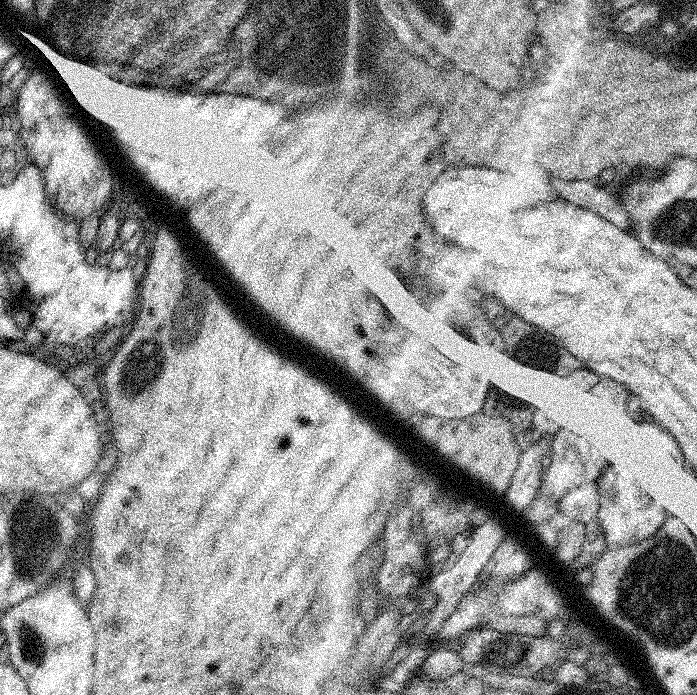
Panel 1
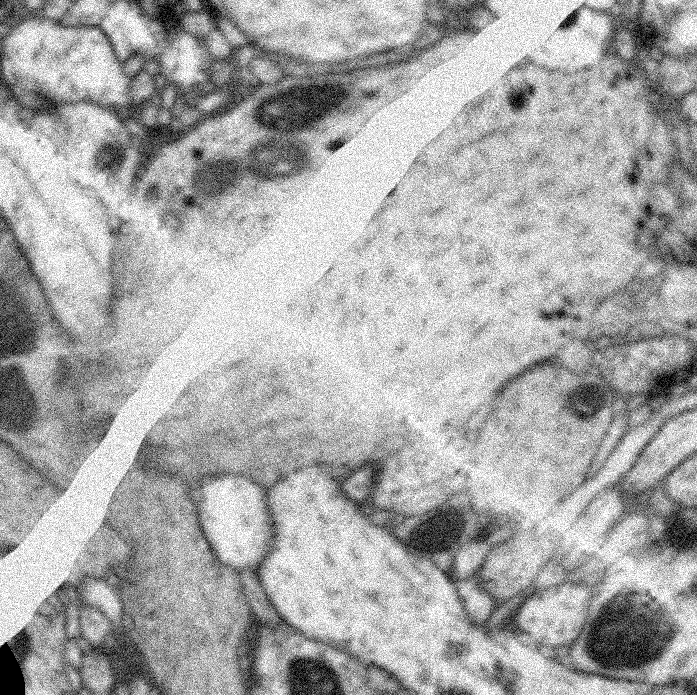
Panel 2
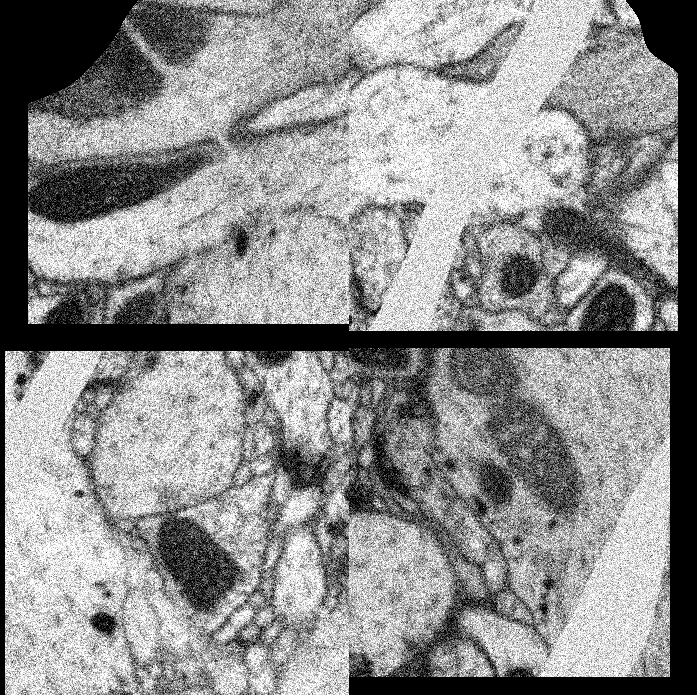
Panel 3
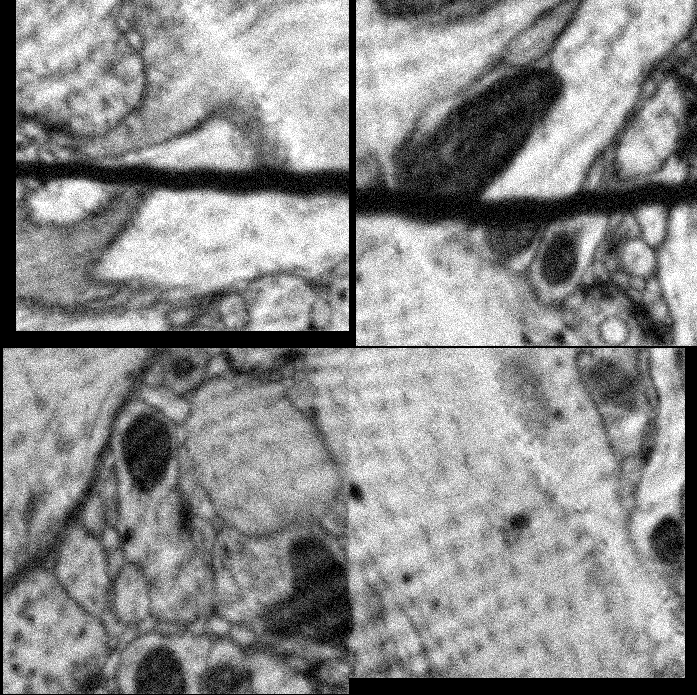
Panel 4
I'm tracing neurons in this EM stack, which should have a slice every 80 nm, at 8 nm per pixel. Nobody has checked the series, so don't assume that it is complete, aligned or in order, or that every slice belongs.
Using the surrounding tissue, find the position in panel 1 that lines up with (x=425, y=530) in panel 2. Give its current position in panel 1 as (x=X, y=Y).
(x=524, y=354)

